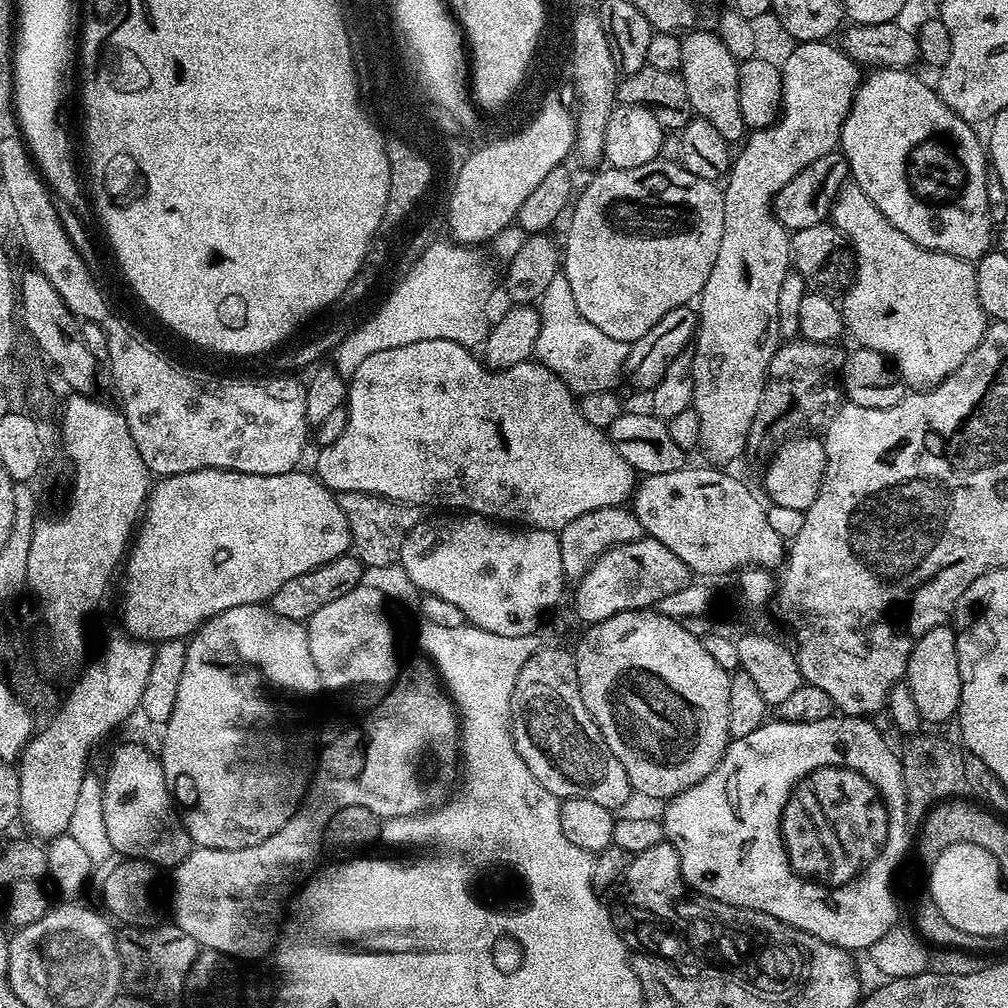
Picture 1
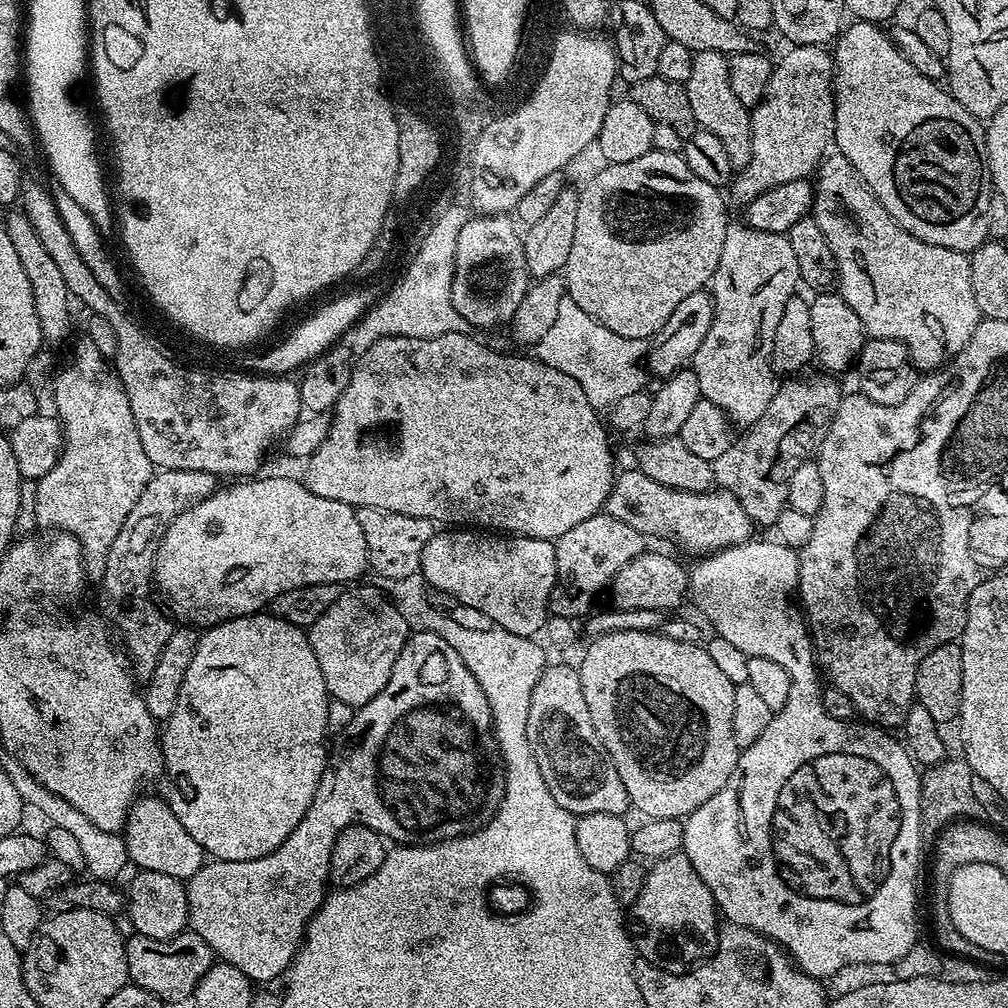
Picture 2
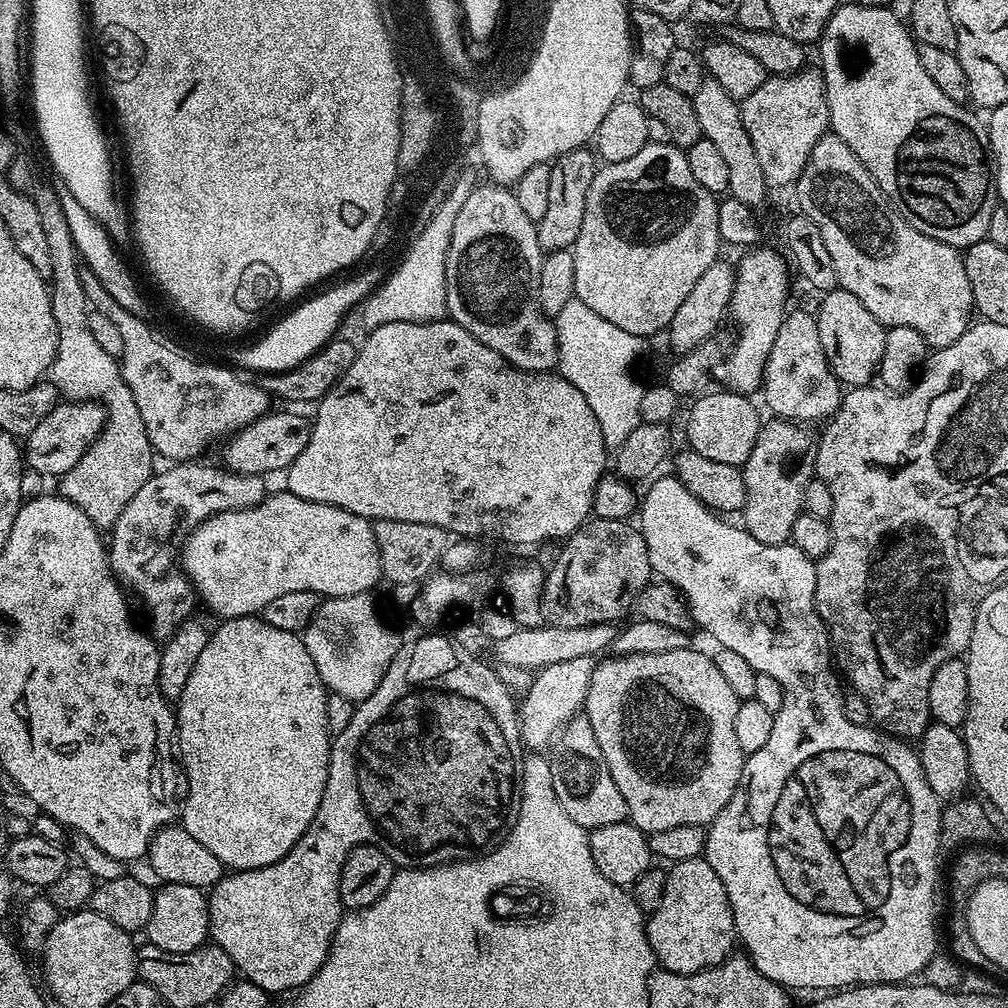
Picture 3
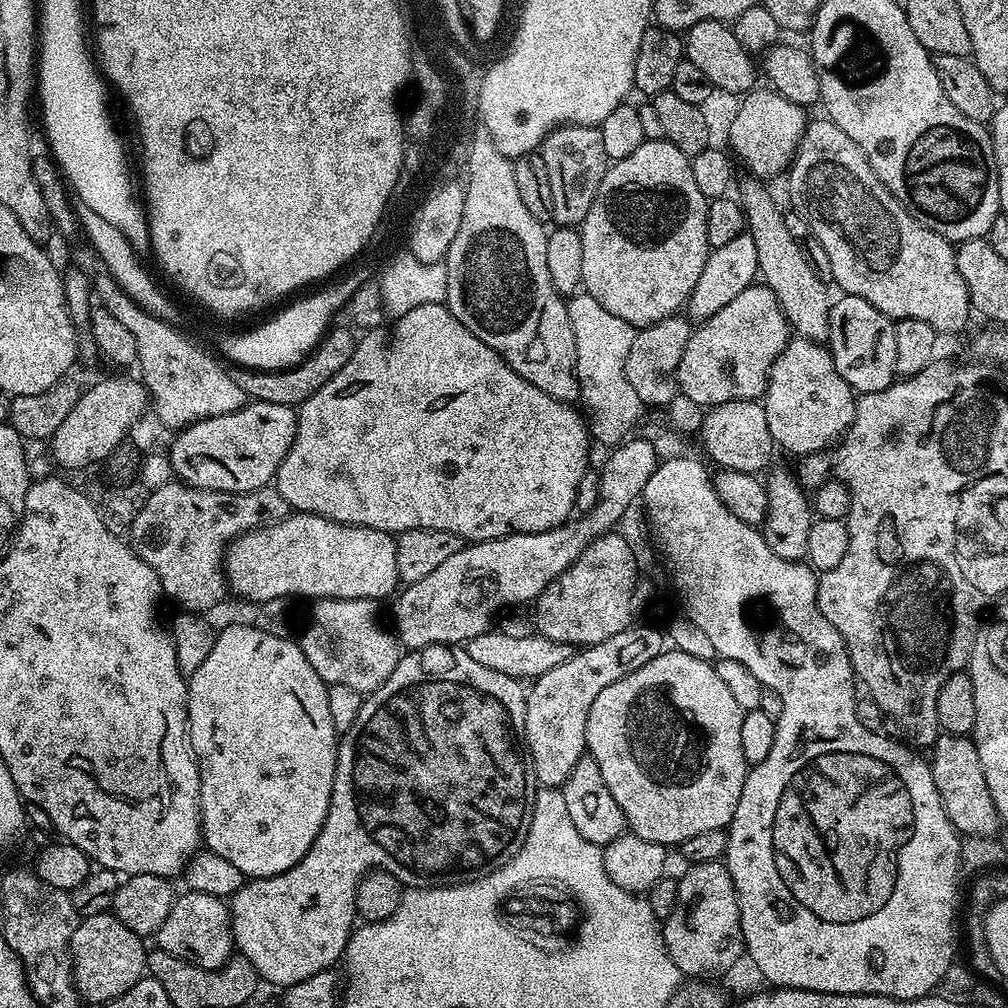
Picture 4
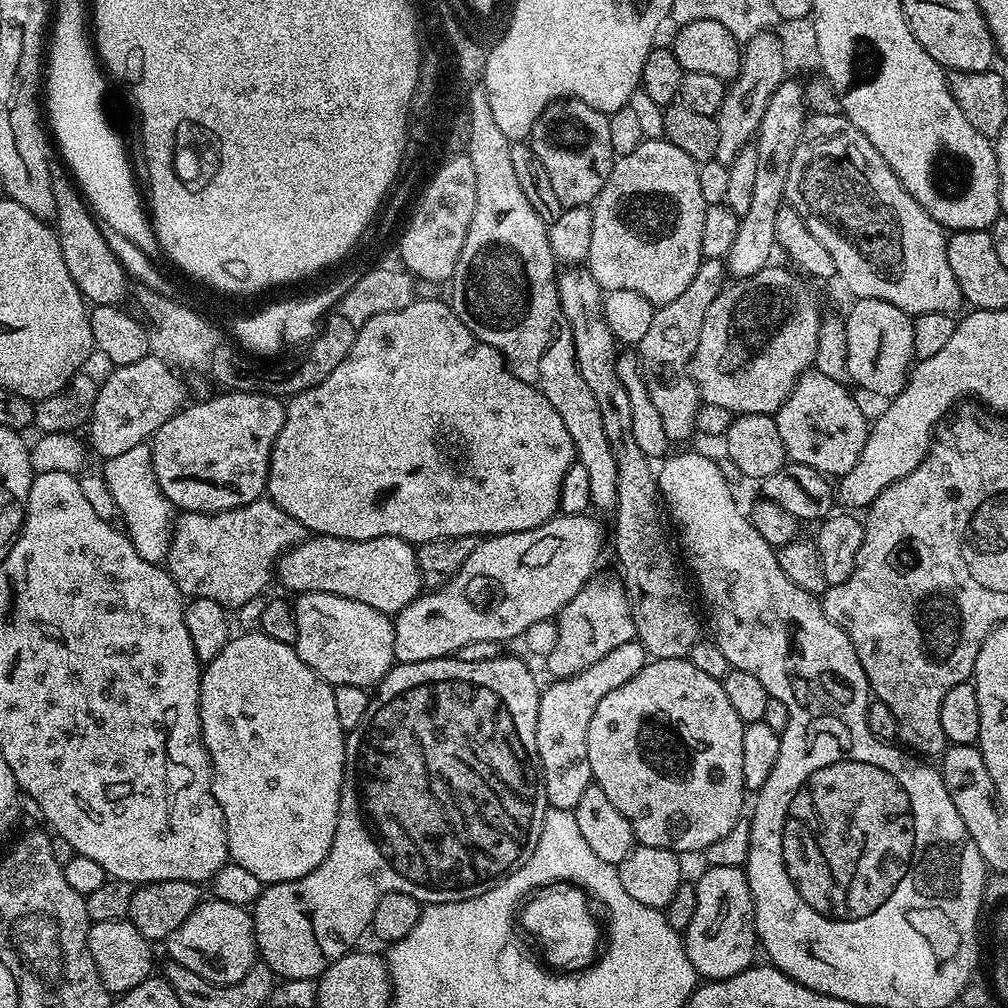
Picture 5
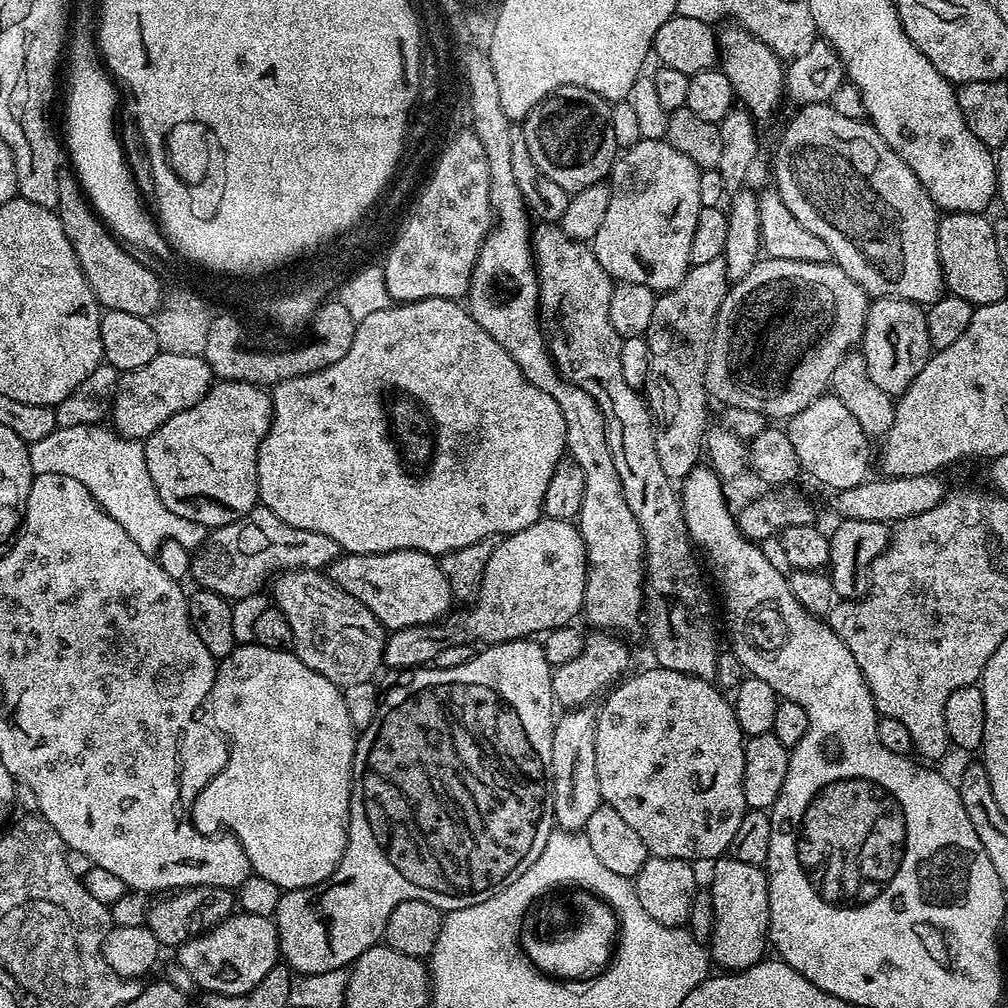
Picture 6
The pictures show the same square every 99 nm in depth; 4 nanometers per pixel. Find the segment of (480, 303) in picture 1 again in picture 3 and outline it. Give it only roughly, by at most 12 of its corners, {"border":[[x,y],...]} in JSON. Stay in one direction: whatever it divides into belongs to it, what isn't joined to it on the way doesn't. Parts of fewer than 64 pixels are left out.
{"border":[[456,186],[400,265],[340,323],[357,346],[386,322],[447,313],[447,256],[469,189]]}

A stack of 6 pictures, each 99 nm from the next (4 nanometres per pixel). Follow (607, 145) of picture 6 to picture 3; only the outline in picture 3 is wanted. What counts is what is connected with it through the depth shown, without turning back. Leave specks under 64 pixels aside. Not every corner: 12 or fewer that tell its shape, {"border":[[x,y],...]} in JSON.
{"border":[[575,148],[552,164],[550,206],[536,225],[545,253],[582,230],[597,157]]}

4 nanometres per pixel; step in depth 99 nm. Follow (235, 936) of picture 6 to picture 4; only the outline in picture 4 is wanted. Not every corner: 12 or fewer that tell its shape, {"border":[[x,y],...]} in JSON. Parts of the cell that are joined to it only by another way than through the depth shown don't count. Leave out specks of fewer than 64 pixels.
{"border":[[181,891],[155,947],[199,968],[234,955],[219,896]]}

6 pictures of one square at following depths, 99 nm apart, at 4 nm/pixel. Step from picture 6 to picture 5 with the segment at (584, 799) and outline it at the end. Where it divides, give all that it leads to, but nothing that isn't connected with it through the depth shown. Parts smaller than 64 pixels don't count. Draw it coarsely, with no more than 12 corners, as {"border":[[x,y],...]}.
{"border":[[635,640],[538,702],[539,771],[553,808],[593,783],[590,718],[644,668]]}

